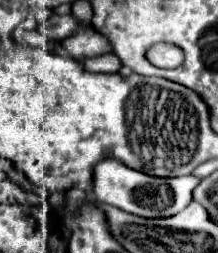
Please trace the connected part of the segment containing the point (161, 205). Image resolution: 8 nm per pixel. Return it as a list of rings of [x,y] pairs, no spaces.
[[[104,159],[96,169],[94,169],[94,195],[100,203],[114,205],[126,213],[134,213],[138,217],[172,217],[186,209],[192,201],[192,191],[198,187],[202,179],[196,175],[186,175],[186,177],[172,177],[172,179],[162,179],[162,177],[152,177],[146,173],[138,173],[116,159]]]

